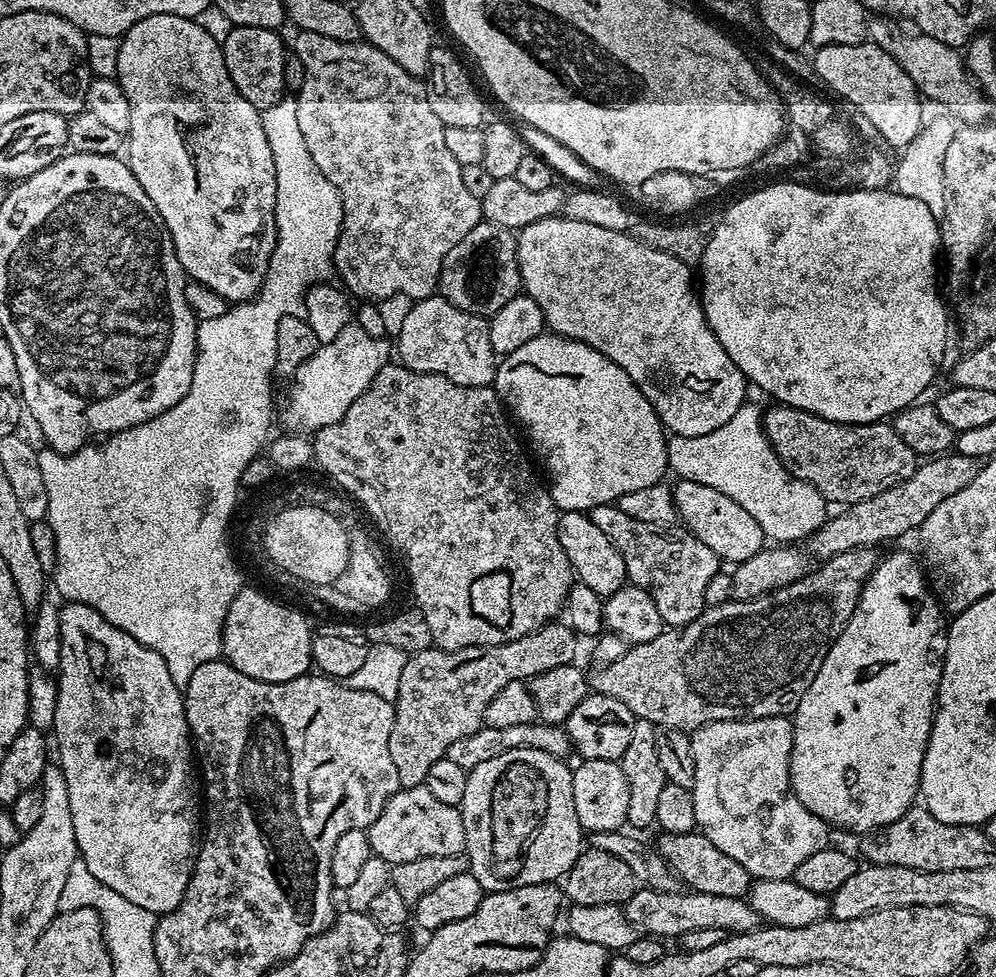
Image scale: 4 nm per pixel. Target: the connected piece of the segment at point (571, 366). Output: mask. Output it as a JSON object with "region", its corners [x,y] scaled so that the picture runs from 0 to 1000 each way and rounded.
{"region":[[[547,342],[532,346],[532,350],[499,372],[496,396],[509,421],[530,437],[530,450],[550,478],[554,512],[562,524],[589,526],[596,518],[621,514],[624,506],[646,502],[668,490],[667,483],[672,482],[671,451],[663,426],[645,399],[633,391],[633,383],[612,371],[608,362],[567,344]]]}

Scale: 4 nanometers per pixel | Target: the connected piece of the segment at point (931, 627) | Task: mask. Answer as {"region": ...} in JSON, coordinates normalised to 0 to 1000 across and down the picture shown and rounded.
{"region":[[[896,565],[892,570],[881,576],[876,590],[867,597],[867,603],[863,609],[861,620],[849,637],[845,649],[831,662],[831,668],[825,673],[825,682],[821,682],[821,690],[817,690],[817,698],[809,702],[809,710],[805,710],[805,719],[801,719],[798,729],[793,736],[795,738],[795,771],[793,772],[793,800],[801,821],[813,829],[813,833],[821,833],[836,849],[848,847],[851,852],[863,852],[862,854],[874,854],[881,847],[888,847],[894,841],[906,837],[912,828],[917,826],[924,809],[924,793],[926,792],[926,780],[930,772],[932,756],[936,750],[936,734],[940,727],[940,711],[946,694],[946,682],[950,673],[950,661],[952,660],[952,644],[950,631],[946,625],[939,609],[934,605],[930,597],[930,585],[925,574],[920,573],[912,565]]]}

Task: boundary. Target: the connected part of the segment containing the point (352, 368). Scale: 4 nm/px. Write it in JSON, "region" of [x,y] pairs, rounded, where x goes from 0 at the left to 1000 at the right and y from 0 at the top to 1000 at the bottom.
{"region":[[[355,330],[349,332],[347,338],[342,338],[339,346],[335,346],[335,350],[327,350],[315,362],[311,362],[311,366],[307,366],[307,371],[303,371],[303,375],[299,375],[297,382],[288,390],[289,410],[285,414],[284,437],[298,444],[315,444],[319,439],[339,432],[339,428],[343,428],[343,424],[347,424],[347,420],[351,420],[351,416],[355,416],[355,411],[367,403],[380,379],[392,372],[395,360],[395,353],[387,345],[367,342],[367,338]]]}

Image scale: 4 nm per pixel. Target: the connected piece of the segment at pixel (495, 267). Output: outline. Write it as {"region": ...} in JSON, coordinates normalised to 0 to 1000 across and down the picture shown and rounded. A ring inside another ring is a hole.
{"region":[[[484,227],[448,260],[442,277],[441,302],[452,313],[468,317],[468,321],[493,325],[512,305],[523,302],[522,273],[518,259],[519,238],[512,233]]]}

